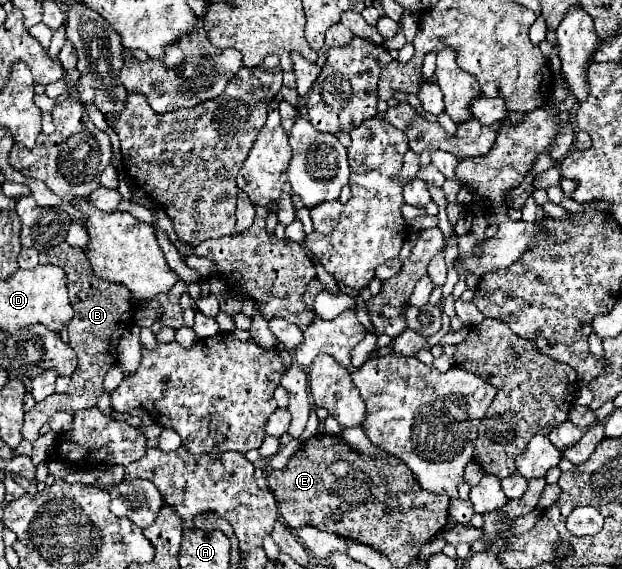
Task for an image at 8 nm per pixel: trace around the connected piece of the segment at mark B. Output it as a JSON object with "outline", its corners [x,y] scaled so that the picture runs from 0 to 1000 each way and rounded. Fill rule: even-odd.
{"outline":[[[100,425],[80,439],[68,443],[64,464],[96,467],[96,471],[103,471],[103,478],[109,485],[113,534],[116,534],[122,555],[116,555],[116,562],[109,566],[106,576],[109,576],[113,608],[119,612],[119,619],[125,626],[125,643],[122,643],[122,654],[113,661],[116,675],[109,678],[109,685],[103,692],[84,692],[71,707],[61,707],[51,721],[45,721],[39,728],[35,766],[45,777],[55,777],[64,766],[64,752],[84,735],[84,728],[90,728],[96,721],[122,724],[122,721],[154,714],[158,699],[167,689],[164,668],[167,668],[170,654],[177,650],[177,643],[183,640],[183,633],[190,629],[190,622],[186,622],[190,598],[196,594],[199,576],[206,576],[212,569],[212,548],[209,548],[212,541],[209,541],[206,506],[199,506],[196,499],[174,499],[174,492],[161,492],[148,478],[132,436],[119,436],[106,425]]]}

